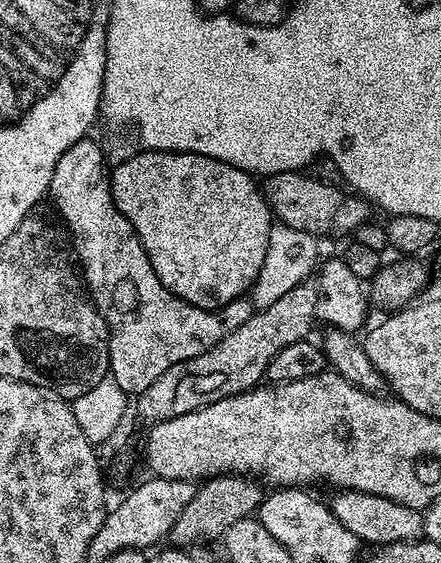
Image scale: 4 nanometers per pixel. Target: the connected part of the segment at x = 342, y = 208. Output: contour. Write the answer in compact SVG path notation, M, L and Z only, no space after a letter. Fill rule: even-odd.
M304 171L280 172L264 181L263 191L269 202L269 209L280 223L295 226L318 238L324 236L352 237L357 227L371 220L371 205L368 200L344 190L336 184L324 184Z

